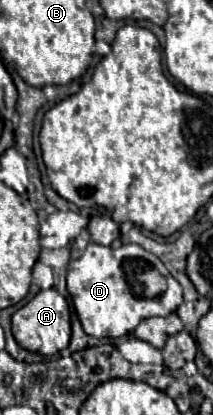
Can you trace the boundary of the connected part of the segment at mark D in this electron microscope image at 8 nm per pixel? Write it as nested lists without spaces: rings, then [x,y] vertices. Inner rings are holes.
[[[90,243],[84,255],[76,261],[70,261],[66,285],[72,297],[74,311],[82,323],[82,329],[90,337],[122,337],[136,329],[142,319],[156,317],[156,315],[170,315],[182,303],[182,287],[178,281],[168,279],[170,273],[166,271],[164,263],[146,251],[144,247],[130,243],[130,245],[112,245],[104,247],[98,243]],[[158,273],[164,281],[160,291],[152,287],[152,275]]]

